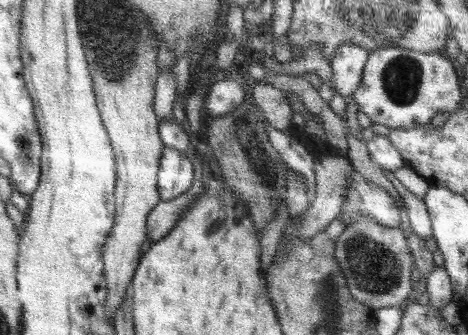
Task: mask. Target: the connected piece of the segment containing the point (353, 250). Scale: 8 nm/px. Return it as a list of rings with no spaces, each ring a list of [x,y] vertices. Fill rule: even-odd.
[[[361,211],[352,213],[346,223],[344,231],[335,239],[334,252],[350,294],[374,312],[400,305],[416,285],[411,275],[413,256],[404,232],[398,227],[382,226]]]

